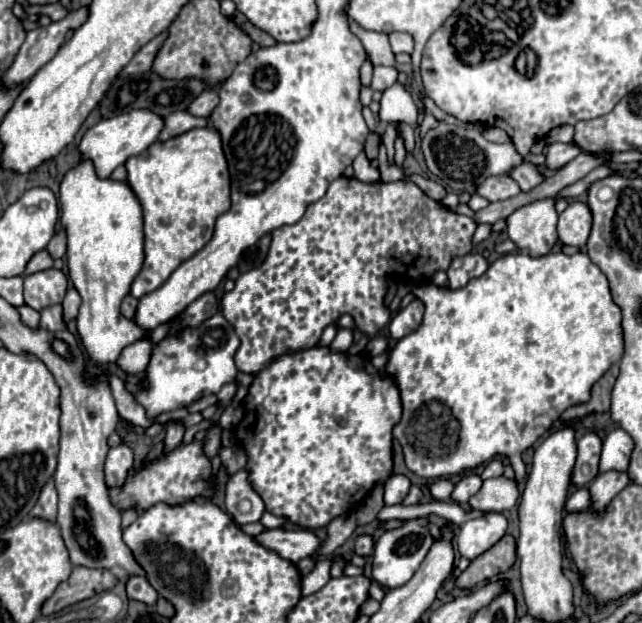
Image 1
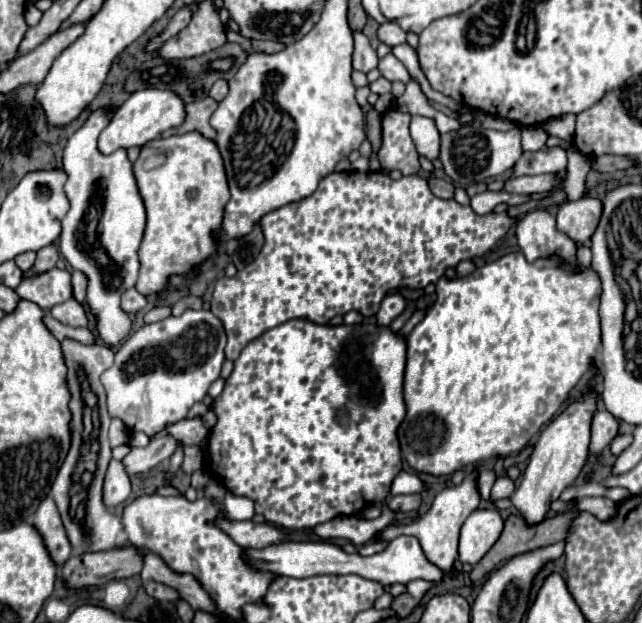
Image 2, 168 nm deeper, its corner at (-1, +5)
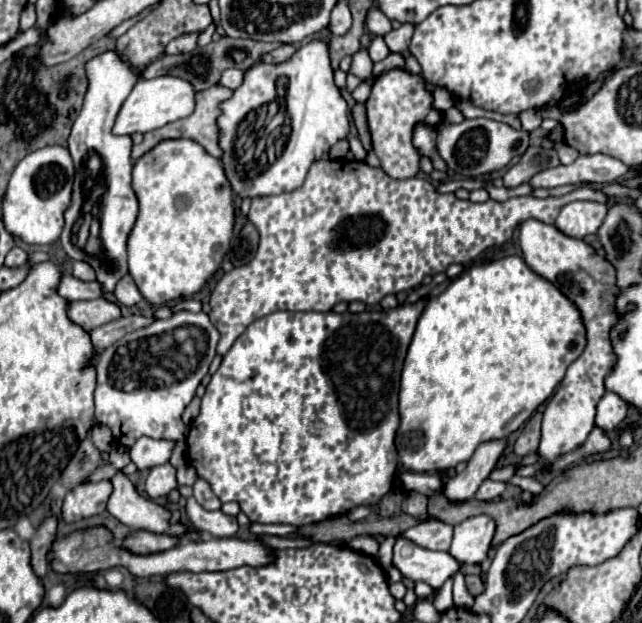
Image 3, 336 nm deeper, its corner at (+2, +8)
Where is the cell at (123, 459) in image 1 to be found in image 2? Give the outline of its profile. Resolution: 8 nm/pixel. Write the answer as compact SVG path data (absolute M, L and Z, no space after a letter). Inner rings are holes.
M111 460L109 470L103 482L103 502L107 508L115 508L125 502L131 494L131 482L127 472L123 472L123 464L119 460Z

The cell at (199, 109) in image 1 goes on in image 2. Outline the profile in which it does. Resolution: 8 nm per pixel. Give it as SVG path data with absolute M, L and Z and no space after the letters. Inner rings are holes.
M217 80L217 82L213 84L209 96L215 98L215 100L219 102L219 100L223 100L223 98L227 96L227 92L229 92L229 84L227 84L227 80Z

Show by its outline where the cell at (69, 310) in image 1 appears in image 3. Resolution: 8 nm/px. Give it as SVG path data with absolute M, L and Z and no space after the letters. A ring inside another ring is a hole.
M74 261L74 265L72 265L72 275L78 277L80 281L86 281L86 283L94 279L92 267L90 267L88 263L84 263L84 261Z

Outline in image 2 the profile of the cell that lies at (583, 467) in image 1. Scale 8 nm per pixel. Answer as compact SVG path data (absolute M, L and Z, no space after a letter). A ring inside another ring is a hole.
M595 412L593 416L593 424L591 424L591 446L589 452L591 454L599 454L619 432L619 420L607 412Z

